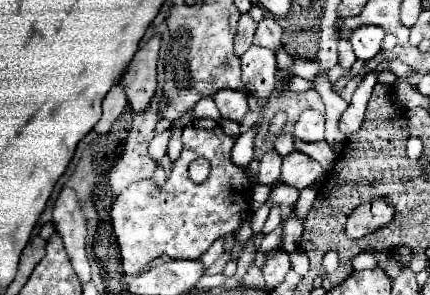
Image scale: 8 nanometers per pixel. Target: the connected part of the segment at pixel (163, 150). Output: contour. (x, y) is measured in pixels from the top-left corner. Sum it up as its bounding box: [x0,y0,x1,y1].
[148,129,173,163]

